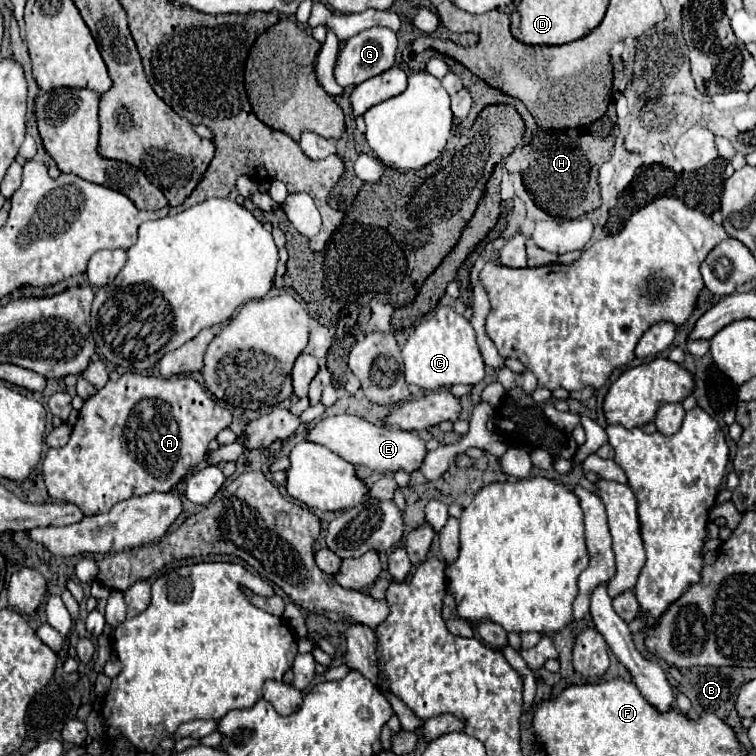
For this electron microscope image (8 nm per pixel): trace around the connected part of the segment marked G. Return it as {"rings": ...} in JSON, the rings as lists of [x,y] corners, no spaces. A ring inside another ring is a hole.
{"rings":[[[371,27],[367,31],[361,31],[359,35],[351,37],[343,45],[337,65],[335,65],[335,79],[341,87],[355,87],[355,85],[391,69],[395,63],[395,53],[397,53],[397,35],[391,29]]]}

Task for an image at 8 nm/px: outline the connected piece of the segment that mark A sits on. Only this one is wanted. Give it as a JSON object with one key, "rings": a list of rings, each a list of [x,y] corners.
{"rings":[[[125,373],[119,381],[107,381],[93,397],[89,397],[73,427],[65,447],[49,451],[43,461],[43,477],[53,499],[75,503],[83,515],[107,513],[115,503],[153,491],[171,491],[185,473],[197,467],[207,453],[207,445],[217,433],[231,425],[229,409],[221,407],[195,379],[191,377],[147,377]]]}

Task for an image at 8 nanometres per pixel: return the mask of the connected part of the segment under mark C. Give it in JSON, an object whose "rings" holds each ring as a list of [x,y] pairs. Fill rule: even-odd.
{"rings":[[[453,307],[435,309],[431,317],[421,321],[421,325],[415,329],[415,333],[407,339],[403,347],[403,361],[405,381],[429,391],[455,383],[475,385],[485,377],[485,365],[477,347],[473,325]]]}

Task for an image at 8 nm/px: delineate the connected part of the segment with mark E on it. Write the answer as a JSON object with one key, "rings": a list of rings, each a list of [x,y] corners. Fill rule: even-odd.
{"rings":[[[335,415],[335,417],[321,419],[313,429],[307,431],[305,439],[331,449],[341,459],[345,459],[357,467],[363,465],[367,469],[381,471],[381,473],[399,471],[399,469],[405,469],[407,473],[411,473],[411,471],[419,469],[419,465],[427,453],[425,441],[421,437],[417,437],[415,433],[403,431],[399,427],[377,427],[355,415]]]}

